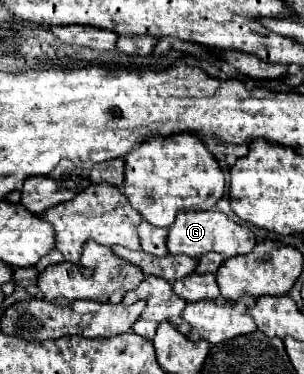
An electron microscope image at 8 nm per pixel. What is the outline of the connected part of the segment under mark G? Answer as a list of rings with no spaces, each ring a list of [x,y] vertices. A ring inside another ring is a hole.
[[[206,210],[206,212],[178,212],[174,224],[168,230],[168,252],[170,254],[186,254],[192,258],[200,258],[206,252],[218,252],[224,258],[238,256],[238,254],[248,254],[256,246],[256,234],[252,232],[250,226],[238,224],[230,220],[222,212]]]

